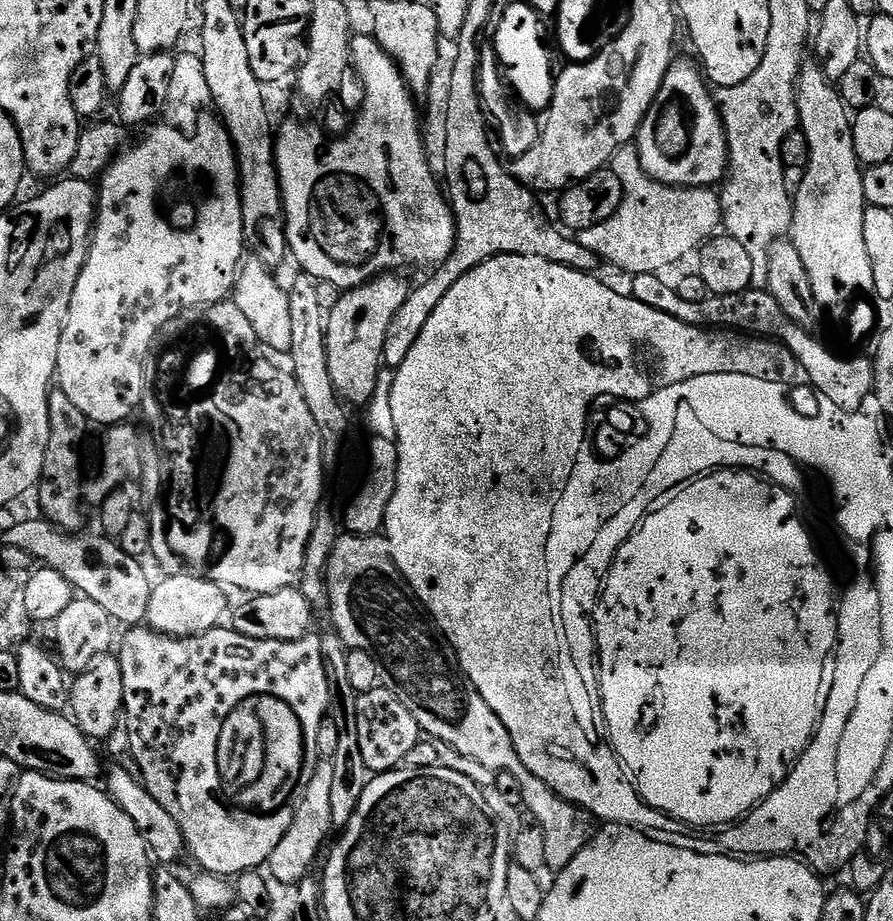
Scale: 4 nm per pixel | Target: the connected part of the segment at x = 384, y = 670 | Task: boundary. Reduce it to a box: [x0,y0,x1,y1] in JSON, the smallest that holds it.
[326,534,593,873]

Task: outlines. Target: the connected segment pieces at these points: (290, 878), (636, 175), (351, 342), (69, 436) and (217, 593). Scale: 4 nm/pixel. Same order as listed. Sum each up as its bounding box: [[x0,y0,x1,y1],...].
[[266,762,332,885],[578,147,721,274],[324,274,410,405],[38,386,90,534],[146,570,230,636]]

